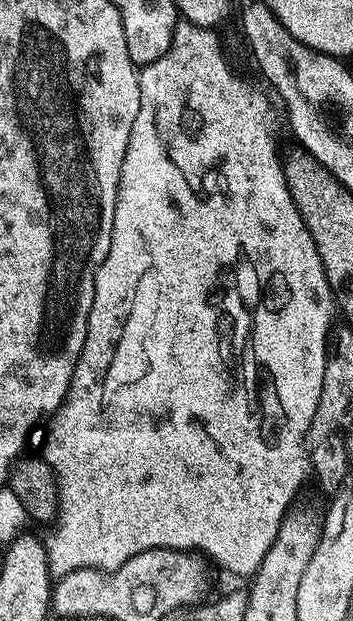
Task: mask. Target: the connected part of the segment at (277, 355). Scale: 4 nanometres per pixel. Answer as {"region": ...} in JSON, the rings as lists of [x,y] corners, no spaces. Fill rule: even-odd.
{"region":[[[182,19],[176,21],[173,43],[167,52],[153,63],[142,66],[139,75],[141,87],[141,107],[137,111],[137,119],[133,119],[133,131],[129,131],[129,147],[125,151],[123,170],[119,180],[119,202],[115,204],[113,215],[112,245],[109,255],[101,263],[95,276],[95,290],[93,291],[93,311],[89,311],[88,333],[85,335],[85,347],[79,356],[77,367],[73,371],[71,387],[63,405],[50,418],[51,426],[47,429],[47,442],[43,445],[41,456],[43,460],[55,468],[59,480],[59,515],[54,526],[55,534],[47,545],[47,559],[51,562],[51,572],[55,575],[71,573],[75,569],[101,569],[110,571],[119,569],[130,557],[144,553],[150,549],[177,549],[180,551],[194,551],[196,554],[204,553],[212,557],[223,569],[236,573],[239,577],[250,578],[261,567],[261,559],[269,551],[271,544],[279,533],[283,518],[288,516],[295,496],[303,489],[303,484],[309,481],[311,472],[311,454],[307,448],[307,432],[309,423],[313,419],[313,411],[317,411],[317,399],[321,399],[321,383],[325,383],[325,365],[329,338],[332,336],[331,316],[336,316],[337,302],[331,291],[331,284],[325,273],[323,260],[313,239],[307,230],[307,224],[295,206],[295,200],[287,186],[287,170],[284,158],[279,158],[279,145],[275,142],[275,113],[271,110],[271,101],[259,89],[254,89],[243,77],[235,74],[233,66],[227,62],[223,54],[223,45],[219,42],[218,32],[215,29],[206,29],[195,25],[192,21]]]}

